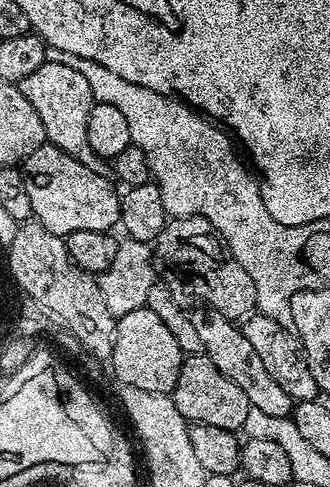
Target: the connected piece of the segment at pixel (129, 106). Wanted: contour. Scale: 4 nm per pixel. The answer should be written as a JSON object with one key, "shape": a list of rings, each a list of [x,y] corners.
{"shape":[[[48,46],[47,61],[65,64],[76,72],[81,72],[93,92],[95,101],[113,104],[113,108],[118,108],[124,114],[125,120],[129,120],[132,143],[147,156],[153,181],[161,192],[167,215],[171,218],[198,217],[209,220],[216,235],[227,245],[250,278],[257,278],[257,224],[272,217],[265,206],[262,185],[252,169],[245,162],[243,164],[237,156],[238,149],[233,145],[232,135],[204,115],[192,110],[187,103],[180,102],[178,98],[158,94],[137,84],[129,84],[129,80],[109,72],[109,68],[101,68],[101,64],[93,60],[85,60],[81,56],[73,56],[73,52],[61,52],[61,48]]]}

